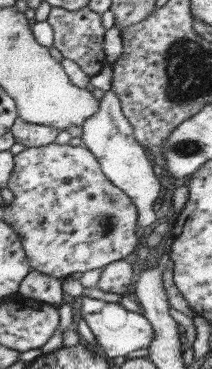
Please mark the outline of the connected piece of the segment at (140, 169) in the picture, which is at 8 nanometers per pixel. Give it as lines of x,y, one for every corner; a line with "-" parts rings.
110,89
103,91
97,113
91,115
83,125
82,137
84,147
89,148
101,163
101,170
106,179
118,187
136,205
138,226
151,227
158,221
152,211
153,203
159,201
161,193
159,180
152,172
152,165
144,154
143,147
135,140
131,125
122,115
118,96

